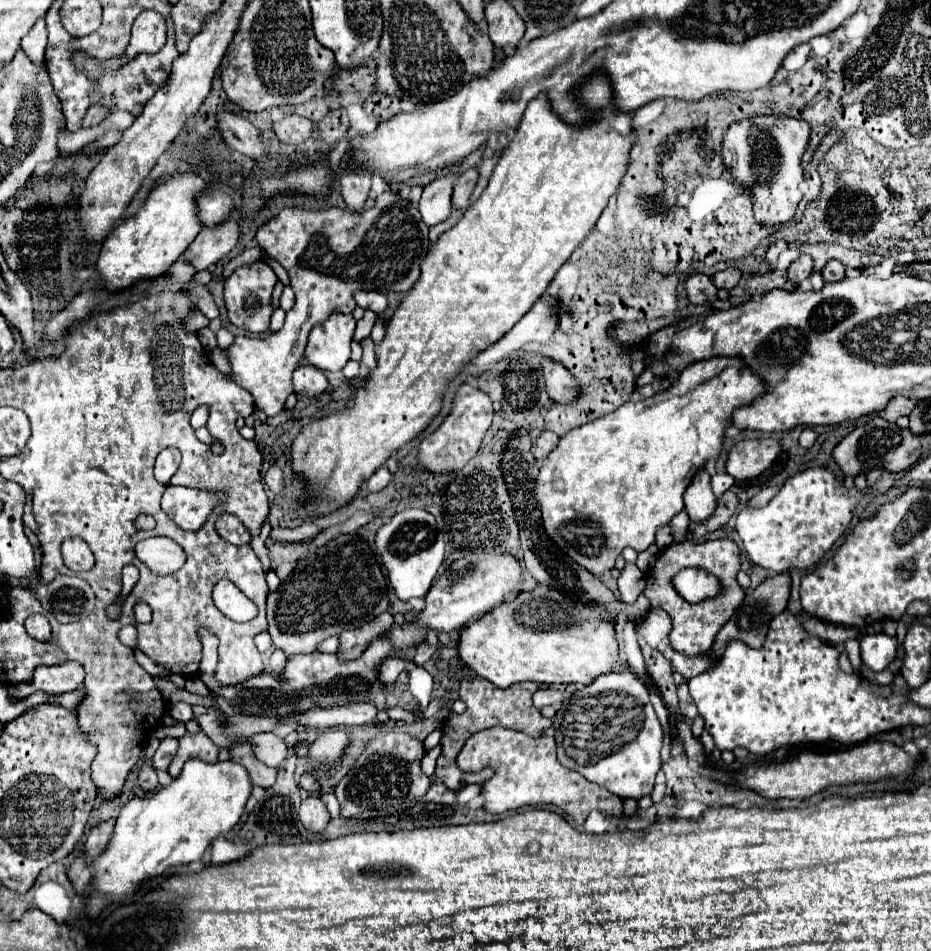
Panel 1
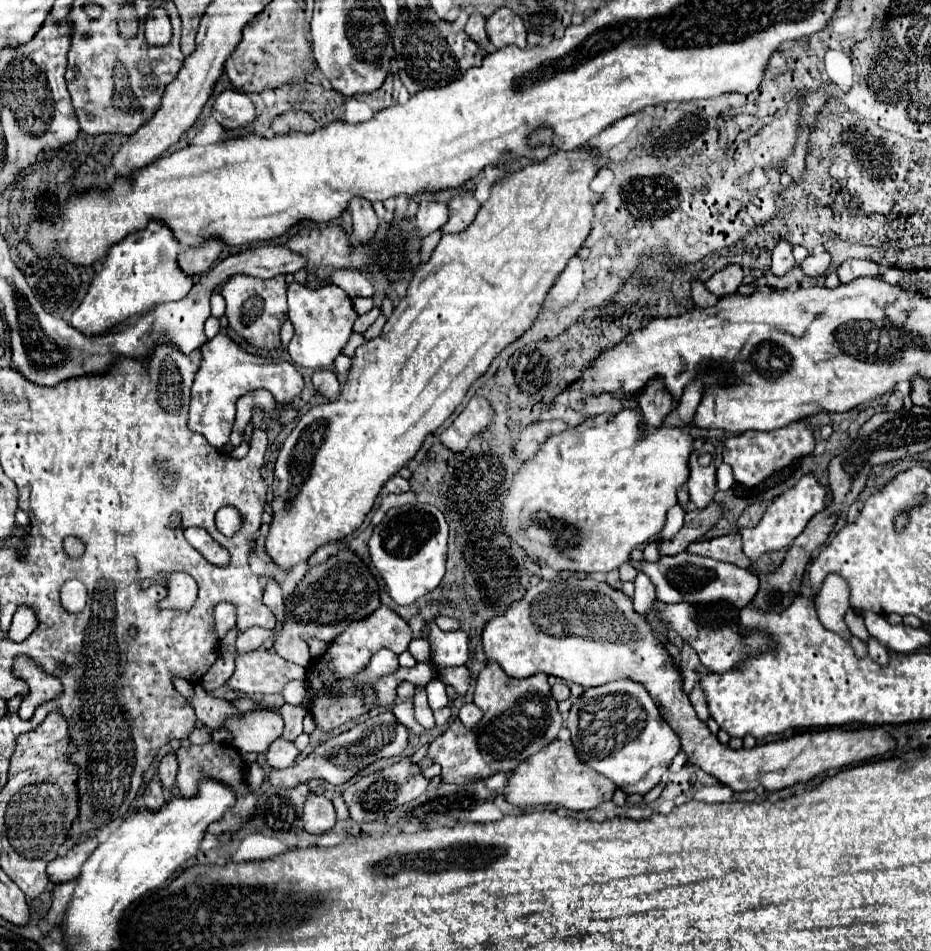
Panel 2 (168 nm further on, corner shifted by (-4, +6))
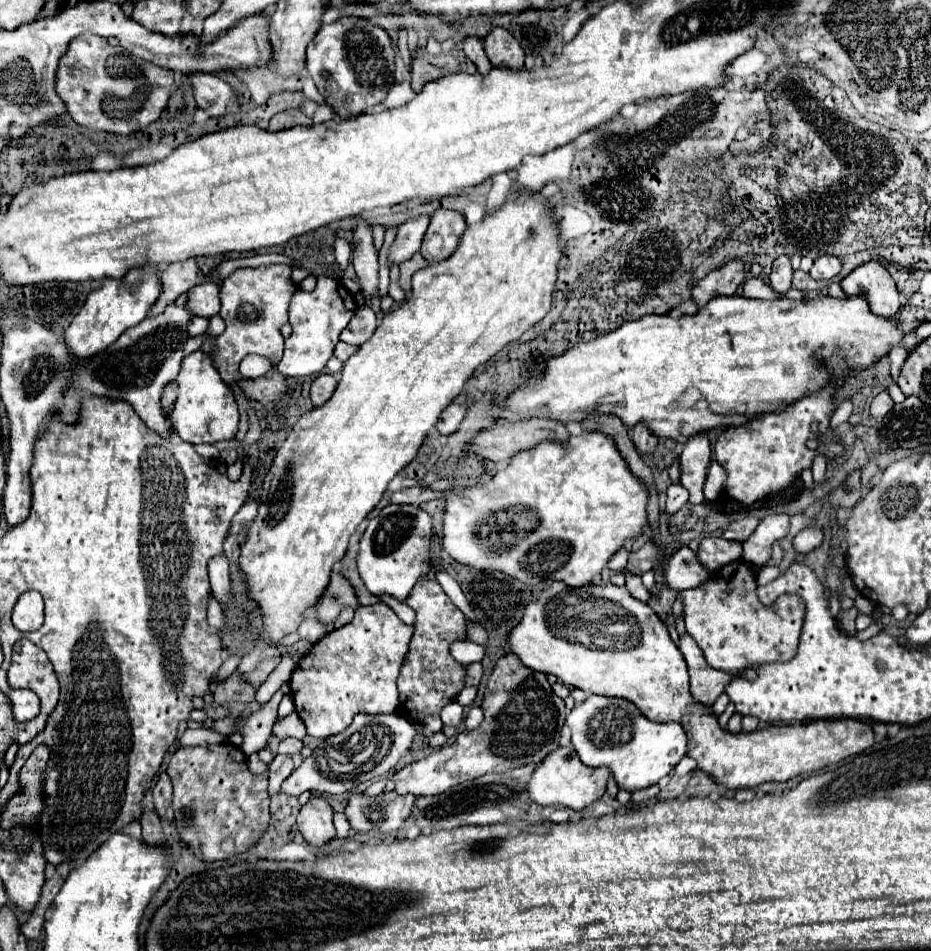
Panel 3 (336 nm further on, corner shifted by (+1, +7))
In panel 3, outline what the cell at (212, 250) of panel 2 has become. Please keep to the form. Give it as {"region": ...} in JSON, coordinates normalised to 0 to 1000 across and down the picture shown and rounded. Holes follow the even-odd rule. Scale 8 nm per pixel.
{"region":[[[201,272],[197,277],[182,277],[179,283],[173,287],[173,298],[175,298],[175,306],[171,317],[164,321],[162,331],[175,329],[179,319],[186,319],[194,308],[203,306],[214,298],[212,272]]]}

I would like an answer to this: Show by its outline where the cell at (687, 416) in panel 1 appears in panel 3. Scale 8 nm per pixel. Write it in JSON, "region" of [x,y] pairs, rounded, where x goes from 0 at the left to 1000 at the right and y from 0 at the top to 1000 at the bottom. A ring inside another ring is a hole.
{"region":[[[626,453],[620,460],[613,457],[607,466],[585,462],[570,472],[557,474],[547,491],[532,497],[525,508],[506,512],[493,521],[467,518],[467,523],[480,523],[476,575],[487,588],[512,598],[536,598],[564,615],[577,615],[579,609],[605,611],[615,617],[631,615],[671,569],[684,567],[697,550],[693,539],[697,531],[695,510],[678,497],[661,462],[641,453]]]}

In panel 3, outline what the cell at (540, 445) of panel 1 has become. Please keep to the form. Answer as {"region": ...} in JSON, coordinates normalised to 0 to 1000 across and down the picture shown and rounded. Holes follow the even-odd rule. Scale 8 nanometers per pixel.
{"region":[[[573,438],[555,445],[537,441],[527,451],[515,455],[506,468],[506,474],[525,485],[542,487],[555,474],[575,470],[583,462],[609,464],[609,460],[611,455],[607,447],[590,438]]]}

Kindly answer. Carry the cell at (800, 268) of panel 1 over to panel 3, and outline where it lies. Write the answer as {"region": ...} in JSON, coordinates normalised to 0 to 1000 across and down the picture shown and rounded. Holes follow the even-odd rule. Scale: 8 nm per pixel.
{"region":[[[888,268],[888,270],[875,272],[869,289],[871,289],[873,293],[893,293],[893,291],[897,291],[901,285],[903,285],[903,274],[901,274],[899,270],[890,270],[890,268]]]}

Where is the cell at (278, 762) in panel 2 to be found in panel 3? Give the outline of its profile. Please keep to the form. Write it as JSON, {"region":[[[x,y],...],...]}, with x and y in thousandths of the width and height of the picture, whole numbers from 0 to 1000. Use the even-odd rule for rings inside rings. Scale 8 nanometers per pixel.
{"region":[[[298,792],[291,800],[291,804],[289,804],[289,828],[287,828],[289,834],[298,834],[302,823],[306,821],[306,817],[313,815],[315,809],[317,809],[315,798],[310,794],[300,794]]]}

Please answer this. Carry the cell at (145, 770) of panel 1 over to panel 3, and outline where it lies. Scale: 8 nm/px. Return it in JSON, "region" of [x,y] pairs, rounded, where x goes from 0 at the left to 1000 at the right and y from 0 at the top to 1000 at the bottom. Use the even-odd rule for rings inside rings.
{"region":[[[166,851],[154,853],[151,857],[151,868],[154,868],[154,882],[156,886],[175,886],[177,884],[177,876],[175,876],[175,868],[173,868],[173,859],[166,855]]]}

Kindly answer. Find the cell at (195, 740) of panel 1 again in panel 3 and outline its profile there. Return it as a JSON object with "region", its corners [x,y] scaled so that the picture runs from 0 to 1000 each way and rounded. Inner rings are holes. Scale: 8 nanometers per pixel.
{"region":[[[233,781],[222,785],[194,785],[186,792],[179,813],[186,821],[186,853],[192,880],[209,893],[218,905],[237,905],[267,893],[289,868],[289,834],[287,813],[272,815],[265,809],[263,794],[248,781]]]}

